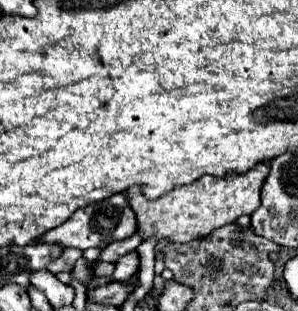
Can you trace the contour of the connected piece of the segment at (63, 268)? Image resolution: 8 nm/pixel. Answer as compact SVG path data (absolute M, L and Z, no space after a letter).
M65 250L65 254L61 254L61 258L53 260L53 264L49 264L49 272L51 274L57 274L57 272L71 272L73 270L73 264L77 258L81 258L83 254L75 254L75 250Z

